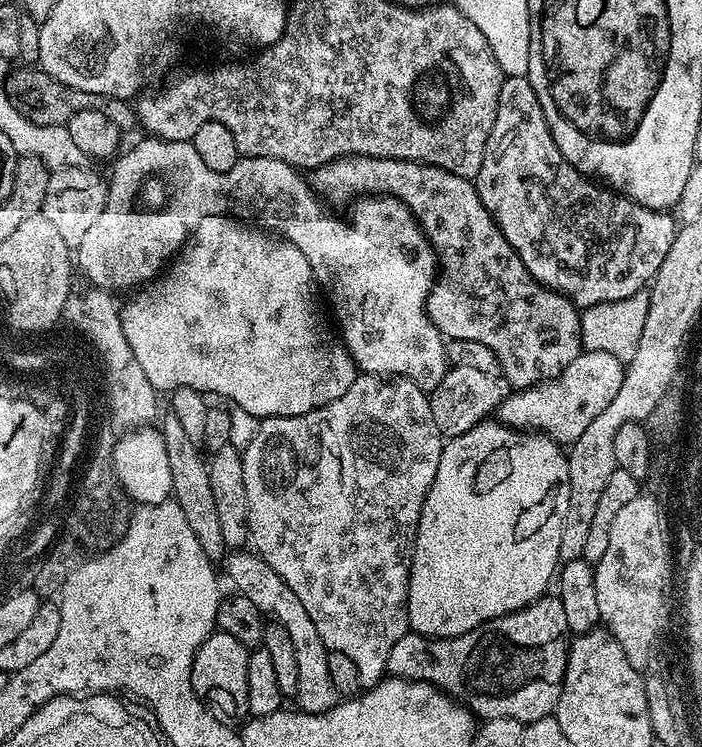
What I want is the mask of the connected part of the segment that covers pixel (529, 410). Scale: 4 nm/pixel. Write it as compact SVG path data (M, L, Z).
M581 351L578 358L554 379L544 380L534 387L517 389L505 395L497 408L497 419L519 430L542 431L556 443L571 444L582 436L593 419L602 414L618 394L624 381L625 365L606 351Z

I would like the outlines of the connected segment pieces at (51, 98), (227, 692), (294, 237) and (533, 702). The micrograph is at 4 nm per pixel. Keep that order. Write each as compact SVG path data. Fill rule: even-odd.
M22 66L18 71L15 69L7 79L7 91L25 109L32 110L32 119L39 125L67 125L69 118L79 110L92 108L110 118L110 122L118 126L121 133L128 134L128 131L135 129L138 124L135 107L129 101L114 98L113 95L90 94L88 91L76 90L58 82L41 68Z
M219 630L213 631L196 648L192 663L192 688L196 696L207 704L225 722L243 721L248 710L248 658L249 649L238 638Z
M144 139L148 140L138 141L128 153L125 151L115 157L111 165L112 180L110 176L107 181L106 206L90 226L89 232L82 237L80 245L74 249L75 263L79 271L80 268L84 271L89 285L119 294L131 293L155 280L165 265L184 247L188 235L207 216L225 215L244 222L261 220L265 229L290 241L298 246L298 250L302 250L302 254L306 254L313 281L319 291L320 288L324 291L336 315L336 324L340 327L339 339L361 373L412 380L427 393L435 390L450 367L445 337L440 335L428 317L428 295L438 275L438 257L424 237L419 222L403 202L383 194L367 195L351 205L352 213L348 216L347 224L327 212L329 209L322 203L321 197L313 192L311 183L305 177L303 180L300 177L303 175L291 164L269 156L249 156L237 160L228 172L215 172L206 166L206 162L202 162L202 158L198 158L198 150L194 150L189 141Z
M545 594L525 608L487 620L475 632L440 638L435 643L409 630L394 642L388 672L403 680L427 680L453 693L469 688L476 692L470 703L473 713L481 712L484 720L499 716L514 718L527 726L555 713L560 690L564 687L569 647L566 610L559 595Z

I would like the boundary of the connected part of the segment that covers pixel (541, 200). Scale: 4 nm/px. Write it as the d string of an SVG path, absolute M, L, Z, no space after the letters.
M505 76L502 82L502 90L498 90L498 110L494 118L494 126L490 130L490 138L486 142L482 166L474 178L474 183L478 190L478 198L482 198L482 206L486 206L486 210L492 216L492 221L502 230L506 242L510 242L510 246L516 248L518 258L522 258L528 273L537 282L543 284L545 288L551 288L553 292L561 292L563 296L567 296L573 304L581 309L589 308L595 304L605 304L606 302L628 298L634 295L635 292L641 291L651 281L652 277L656 275L656 271L662 266L666 254L670 254L670 246L674 242L677 232L678 224L671 211L647 208L638 202L634 202L629 196L621 196L615 190L599 192L592 185L595 183L585 176L583 172L578 171L564 157L562 150L558 150L558 146L554 142L554 134L546 122L546 114L542 114L542 106L538 102L538 94L534 94L534 86L528 81L527 76Z

